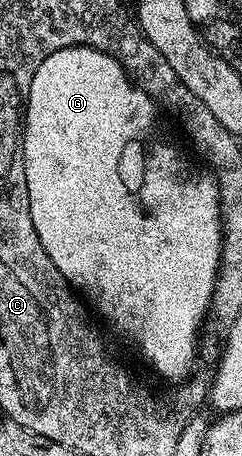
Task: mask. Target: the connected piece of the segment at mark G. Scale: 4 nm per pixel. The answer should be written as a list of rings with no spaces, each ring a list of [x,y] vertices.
[[[82,45],[75,47],[67,47],[63,51],[55,51],[55,55],[47,55],[47,59],[43,59],[43,63],[39,63],[39,71],[35,71],[35,79],[31,79],[31,91],[29,92],[29,103],[25,107],[25,174],[27,175],[27,195],[29,196],[29,210],[31,211],[31,223],[35,223],[35,231],[39,235],[39,246],[50,257],[52,263],[58,268],[61,276],[65,277],[69,285],[72,286],[78,294],[87,296],[93,300],[95,308],[101,312],[101,317],[107,324],[113,328],[113,333],[118,338],[124,339],[128,344],[133,344],[139,352],[145,356],[145,361],[158,373],[161,377],[185,377],[188,378],[189,372],[193,369],[193,360],[197,357],[197,332],[201,329],[201,320],[207,317],[213,304],[213,288],[217,286],[217,268],[221,262],[221,238],[223,236],[223,226],[221,223],[221,188],[217,186],[217,181],[208,168],[200,167],[196,169],[179,150],[167,142],[161,141],[161,137],[157,134],[157,113],[159,114],[159,106],[153,98],[145,94],[141,86],[126,73],[123,66],[117,62],[117,58],[107,55],[98,49],[88,49]]]

